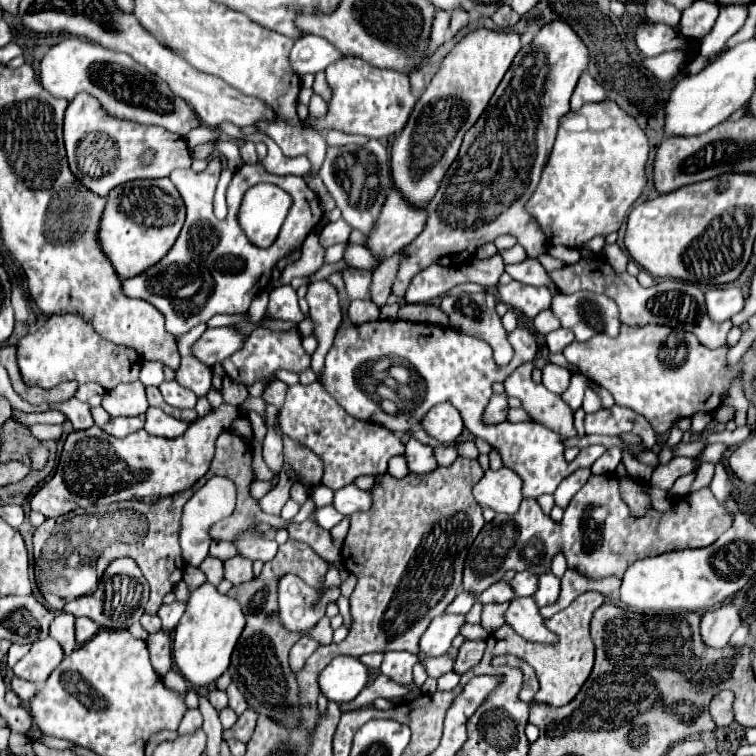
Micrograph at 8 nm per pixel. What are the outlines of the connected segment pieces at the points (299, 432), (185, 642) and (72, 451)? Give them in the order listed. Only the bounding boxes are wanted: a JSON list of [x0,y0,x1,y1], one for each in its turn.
[[279,384,403,490],[173,582,245,686],[29,404,237,518]]

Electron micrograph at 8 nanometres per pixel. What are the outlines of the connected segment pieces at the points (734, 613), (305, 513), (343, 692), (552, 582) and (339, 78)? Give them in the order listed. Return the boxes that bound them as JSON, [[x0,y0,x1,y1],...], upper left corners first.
[[701,602,741,648],[285,496,315,529],[319,656,369,704],[535,574,559,606],[309,56,415,138]]

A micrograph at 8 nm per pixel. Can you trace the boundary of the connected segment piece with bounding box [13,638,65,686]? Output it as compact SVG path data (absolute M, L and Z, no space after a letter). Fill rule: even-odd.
M53 638L39 640L31 646L31 650L15 664L13 672L17 678L29 680L35 686L43 686L43 682L49 678L53 668L57 668L63 660L63 650L59 642Z

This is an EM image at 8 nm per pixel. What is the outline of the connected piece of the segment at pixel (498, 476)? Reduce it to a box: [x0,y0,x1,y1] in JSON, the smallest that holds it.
[473,468,521,514]

